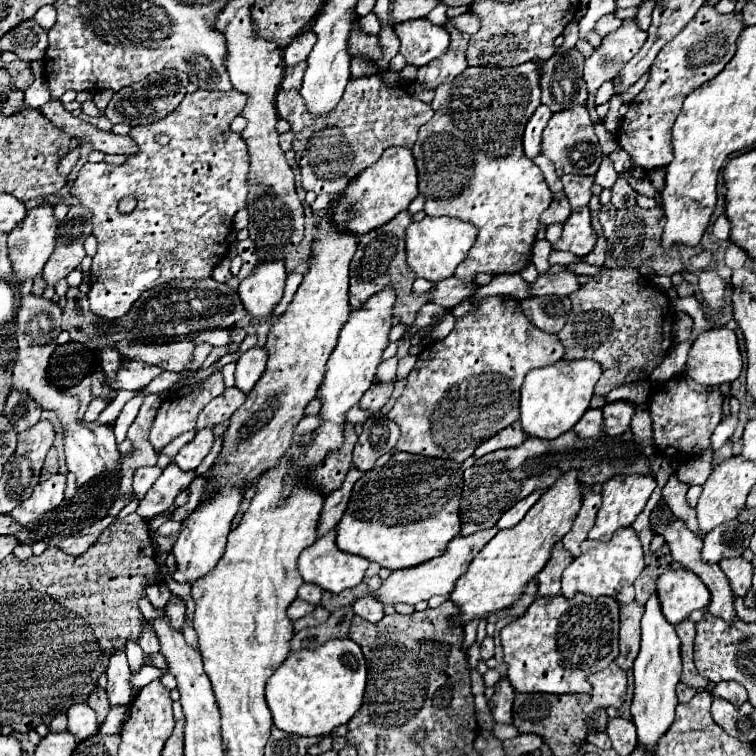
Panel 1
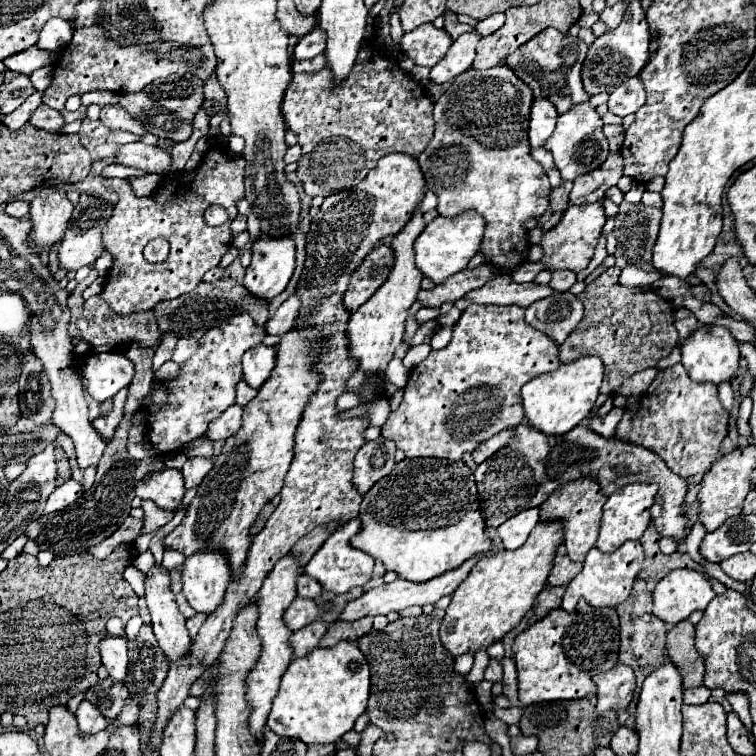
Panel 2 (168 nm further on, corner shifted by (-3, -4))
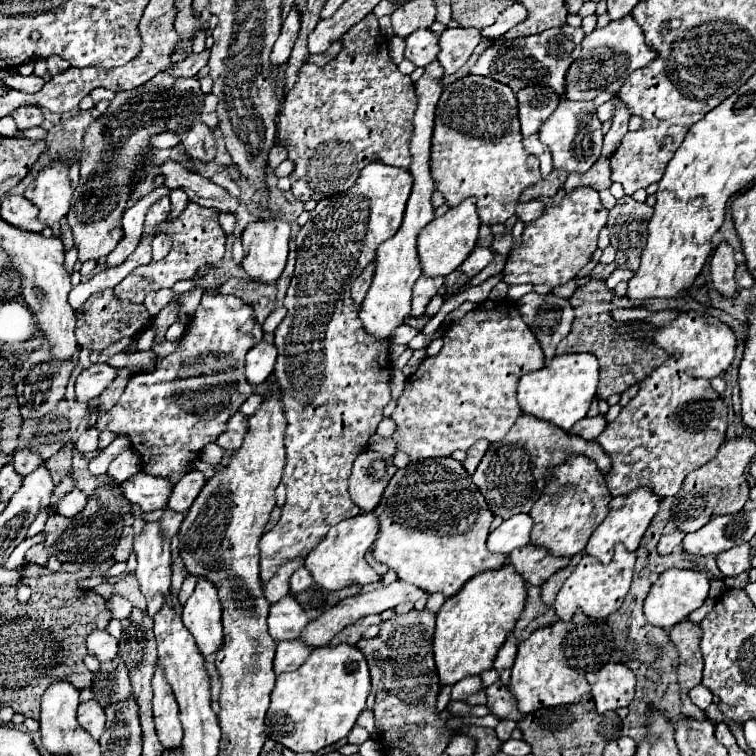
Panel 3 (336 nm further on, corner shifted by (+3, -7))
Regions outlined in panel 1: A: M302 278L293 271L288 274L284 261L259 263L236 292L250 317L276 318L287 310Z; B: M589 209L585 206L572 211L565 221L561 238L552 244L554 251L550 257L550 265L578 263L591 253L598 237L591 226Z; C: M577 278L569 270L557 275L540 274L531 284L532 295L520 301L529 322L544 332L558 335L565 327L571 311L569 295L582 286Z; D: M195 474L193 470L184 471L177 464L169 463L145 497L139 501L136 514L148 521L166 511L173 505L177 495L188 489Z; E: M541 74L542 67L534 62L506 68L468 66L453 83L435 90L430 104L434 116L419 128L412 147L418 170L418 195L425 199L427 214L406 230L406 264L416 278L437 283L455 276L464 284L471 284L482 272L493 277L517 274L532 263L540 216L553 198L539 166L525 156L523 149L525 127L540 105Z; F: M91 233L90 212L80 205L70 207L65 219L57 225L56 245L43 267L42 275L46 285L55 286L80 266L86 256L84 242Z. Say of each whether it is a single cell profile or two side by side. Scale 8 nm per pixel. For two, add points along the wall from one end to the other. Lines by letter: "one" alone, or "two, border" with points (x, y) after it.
A: two, border (288, 274), (285, 278), (282, 296), (272, 310), (273, 315)
B: two, border (554, 251), (566, 250), (583, 258)
C: two, border (532, 295), (555, 294), (568, 297)
D: one
E: two, border (426, 216), (454, 216), (468, 221), (476, 228), (474, 241), (454, 269), (454, 275)
F: one

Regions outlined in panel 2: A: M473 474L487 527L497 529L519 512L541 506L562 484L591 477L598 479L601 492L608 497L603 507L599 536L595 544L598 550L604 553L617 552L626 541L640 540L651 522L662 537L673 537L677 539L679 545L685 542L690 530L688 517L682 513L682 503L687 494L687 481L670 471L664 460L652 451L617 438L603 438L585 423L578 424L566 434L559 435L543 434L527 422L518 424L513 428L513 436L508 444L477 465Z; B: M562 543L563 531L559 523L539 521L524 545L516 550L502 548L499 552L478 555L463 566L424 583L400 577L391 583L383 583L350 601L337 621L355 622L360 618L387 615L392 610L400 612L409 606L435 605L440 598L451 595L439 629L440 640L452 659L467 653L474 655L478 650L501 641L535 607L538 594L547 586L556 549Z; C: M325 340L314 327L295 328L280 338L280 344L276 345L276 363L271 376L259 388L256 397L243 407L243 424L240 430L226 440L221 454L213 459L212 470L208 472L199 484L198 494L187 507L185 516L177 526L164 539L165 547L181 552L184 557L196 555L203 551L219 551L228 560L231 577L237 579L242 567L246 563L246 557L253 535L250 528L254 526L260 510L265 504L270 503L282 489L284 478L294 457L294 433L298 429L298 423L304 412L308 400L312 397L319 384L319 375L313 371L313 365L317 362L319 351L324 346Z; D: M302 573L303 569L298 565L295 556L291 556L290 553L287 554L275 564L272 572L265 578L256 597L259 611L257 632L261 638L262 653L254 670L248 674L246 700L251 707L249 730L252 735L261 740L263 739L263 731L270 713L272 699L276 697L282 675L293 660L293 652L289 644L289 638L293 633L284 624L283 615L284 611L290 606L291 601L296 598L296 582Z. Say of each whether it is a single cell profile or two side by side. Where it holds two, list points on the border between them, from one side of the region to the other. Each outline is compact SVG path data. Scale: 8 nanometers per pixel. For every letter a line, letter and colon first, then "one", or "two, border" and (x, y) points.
A: two, border (608, 497), (616, 489), (633, 481), (653, 482), (658, 489), (649, 508), (652, 521)
B: two, border (483, 556), (475, 562), (467, 576), (455, 588), (452, 595)
C: one
D: one

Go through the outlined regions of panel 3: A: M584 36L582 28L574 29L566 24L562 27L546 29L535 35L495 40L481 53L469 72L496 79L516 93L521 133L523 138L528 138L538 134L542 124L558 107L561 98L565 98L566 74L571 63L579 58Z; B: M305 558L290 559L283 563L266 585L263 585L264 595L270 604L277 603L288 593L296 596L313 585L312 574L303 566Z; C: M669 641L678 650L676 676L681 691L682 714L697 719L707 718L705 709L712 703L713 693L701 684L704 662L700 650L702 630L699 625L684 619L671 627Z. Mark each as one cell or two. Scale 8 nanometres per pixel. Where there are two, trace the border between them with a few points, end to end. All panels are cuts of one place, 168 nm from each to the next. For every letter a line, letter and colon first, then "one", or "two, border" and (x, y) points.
A: two, border (516, 93), (526, 86), (547, 86), (560, 98)
B: two, border (303, 566), (300, 566), (289, 577), (289, 592)
C: two, border (700, 684), (698, 683), (687, 694), (688, 698), (703, 710)

